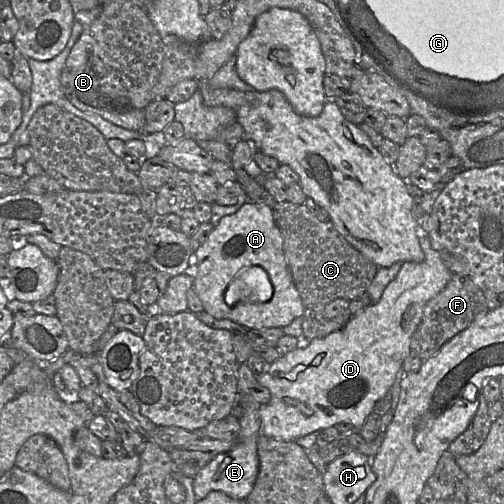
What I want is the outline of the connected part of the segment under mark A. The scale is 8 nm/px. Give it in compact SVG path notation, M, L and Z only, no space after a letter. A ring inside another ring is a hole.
M247 202L237 212L222 217L207 240L193 253L193 257L197 265L193 288L202 301L204 310L214 318L231 320L246 329L260 329L283 328L295 318L303 316L305 307L286 261L283 236L276 224L272 207L265 204ZM252 266L260 266L268 273L274 289L273 296L269 301L250 299L249 297L239 301L231 299L231 295L228 293L230 283Z

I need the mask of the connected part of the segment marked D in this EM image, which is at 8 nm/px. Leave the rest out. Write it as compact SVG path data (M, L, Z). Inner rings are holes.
M421 234L419 242L425 254L424 261L420 263L403 262L397 276L387 285L380 300L377 303L370 304L359 313L352 315L349 321L340 330L332 332L325 337L313 339L309 342L303 341L302 345L288 352L287 354L282 355L277 361L269 364L265 372L259 376L256 376L258 382L263 387L267 388L271 395L270 401L266 405L260 406L259 409L261 427L265 436L274 439L295 441L296 439L312 432L320 431L332 426L337 426L340 423L349 423L353 425L357 432L359 432L359 429L364 425L367 418L373 412L375 403L383 398L393 385L398 370L402 367L404 359L411 351L412 336L421 321L423 309L426 303L442 291L453 274L446 266L442 258L442 254L432 247L430 238L427 234Z

